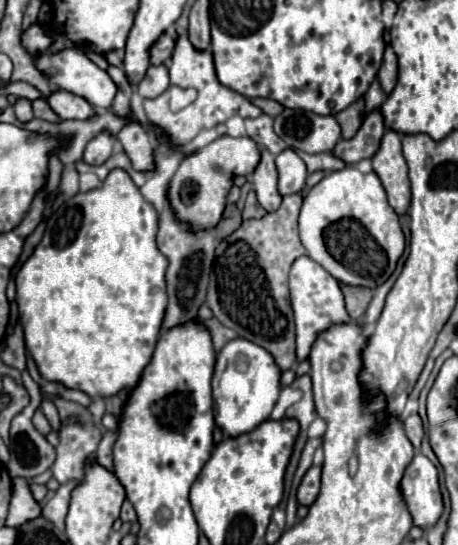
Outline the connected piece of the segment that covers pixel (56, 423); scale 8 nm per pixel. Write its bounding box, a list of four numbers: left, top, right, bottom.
[40,399,60,431]

